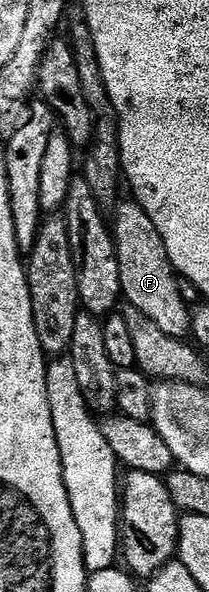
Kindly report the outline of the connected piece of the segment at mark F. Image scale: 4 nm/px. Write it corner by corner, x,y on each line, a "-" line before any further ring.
135,199
128,200
122,200
116,206
117,218
111,221
124,300
151,319
159,331
172,337
188,338
191,333
191,305
183,299
183,295
179,295
179,274
167,255
163,235
159,235
144,207

